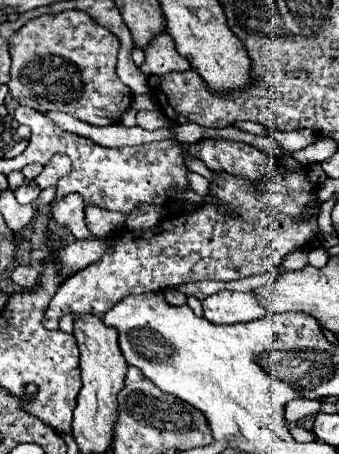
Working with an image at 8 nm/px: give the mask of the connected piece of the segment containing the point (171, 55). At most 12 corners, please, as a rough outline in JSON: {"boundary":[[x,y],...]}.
{"boundary":[[161,31],[145,47],[143,75],[187,71],[173,37]]}

